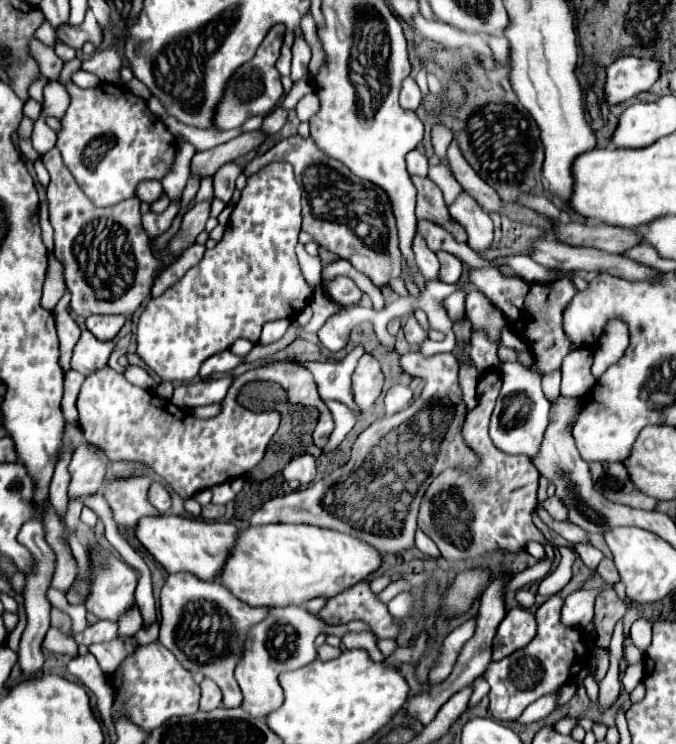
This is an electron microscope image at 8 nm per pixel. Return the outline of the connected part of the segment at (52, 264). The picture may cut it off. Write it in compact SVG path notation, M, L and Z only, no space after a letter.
M54 255L48 257L48 271L46 271L46 281L44 281L44 293L42 293L42 307L48 311L54 311L56 303L64 295L66 285L64 285L64 275L62 275L62 265L56 261Z

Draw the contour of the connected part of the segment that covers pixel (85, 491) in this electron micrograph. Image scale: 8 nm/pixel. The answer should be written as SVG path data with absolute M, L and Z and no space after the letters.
M80 445L74 451L74 457L70 461L70 487L68 487L68 495L70 499L74 497L88 497L96 491L100 491L102 487L102 479L106 475L106 467L108 467L108 457L104 457L104 453L100 453L94 445Z

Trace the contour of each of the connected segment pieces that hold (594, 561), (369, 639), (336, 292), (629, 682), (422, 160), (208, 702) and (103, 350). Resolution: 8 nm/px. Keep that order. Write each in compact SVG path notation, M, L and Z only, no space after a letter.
M576 543L574 549L576 549L576 553L580 555L580 559L584 561L584 565L590 567L590 569L596 569L598 563L604 559L604 553L598 551L596 547L588 545L588 543Z
M346 633L342 637L342 643L346 645L346 649L364 649L370 653L372 661L384 661L380 649L376 647L376 637L372 633Z
M344 275L330 279L326 283L326 289L328 289L328 295L332 297L332 301L340 303L342 307L356 305L362 297L362 291L356 287L356 283L350 277L344 277Z
M640 661L637 664L627 667L625 674L621 680L624 686L623 689L626 693L631 693L635 689L636 685L640 683L640 681L644 677L644 671L644 661Z
M418 149L410 151L406 155L406 165L408 165L408 173L410 175L420 175L420 177L426 177L426 171L428 171L428 157L422 155Z
M204 679L200 683L202 687L202 699L200 699L200 709L204 711L212 711L212 709L218 709L222 705L222 693L220 693L220 687L210 681L210 679Z
M82 331L80 341L74 347L72 353L72 369L80 371L82 375L90 375L98 369L102 369L116 347L114 341L98 341L90 331Z

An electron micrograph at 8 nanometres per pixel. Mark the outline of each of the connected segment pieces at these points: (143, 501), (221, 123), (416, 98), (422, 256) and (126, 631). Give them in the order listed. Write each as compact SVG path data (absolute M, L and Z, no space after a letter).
M126 477L106 483L102 495L108 499L118 525L134 529L142 517L160 515L148 501L148 485L144 485L144 481L148 481L148 477Z
M274 25L266 39L262 41L262 45L258 47L254 59L250 59L248 63L244 63L236 75L230 79L228 89L224 93L224 99L218 105L216 111L216 129L224 131L224 129L236 129L240 127L248 117L254 115L266 115L270 111L274 111L274 107L280 103L280 99L284 97L284 89L282 89L282 81L280 81L280 73L276 69L276 61L280 57L280 47L284 41L284 25Z
M408 77L408 79L404 81L402 93L400 93L400 105L402 105L402 109L412 109L412 111L416 111L416 109L420 107L420 101L422 101L422 97L420 97L418 85L416 85L416 81L414 81L412 77Z
M416 235L414 239L414 255L416 255L416 263L424 275L426 281L438 281L440 279L440 263L438 257L434 255L434 251L430 251L424 243L424 239L420 235Z
M130 605L122 615L120 615L120 621L118 621L118 639L120 641L126 641L130 637L134 637L140 629L144 627L142 623L142 613L138 609L138 605Z

